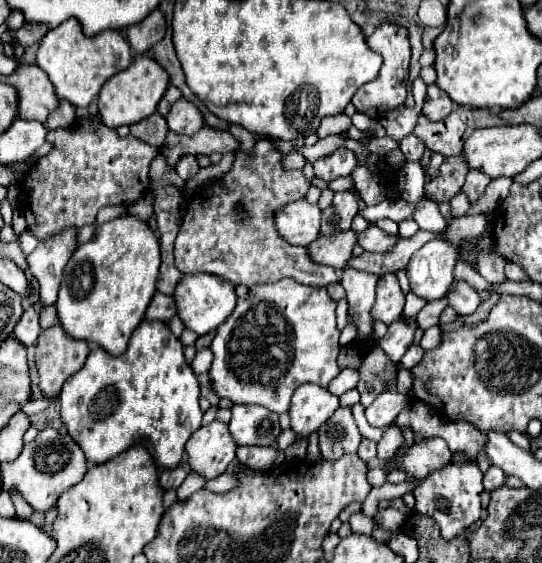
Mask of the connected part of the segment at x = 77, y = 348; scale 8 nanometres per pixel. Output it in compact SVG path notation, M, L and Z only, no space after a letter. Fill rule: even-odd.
M62 324L42 330L36 344L36 364L40 372L40 388L48 398L56 398L68 376L78 372L90 352L86 340L68 338Z

